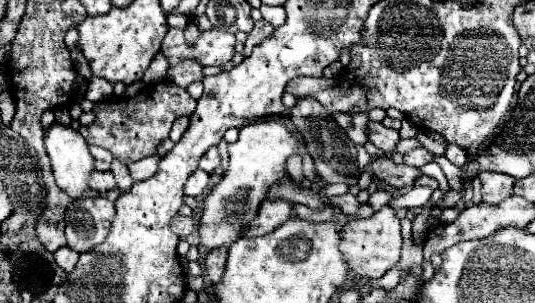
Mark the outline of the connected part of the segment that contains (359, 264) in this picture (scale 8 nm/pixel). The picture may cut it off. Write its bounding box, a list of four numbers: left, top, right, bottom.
[341,206,401,279]

